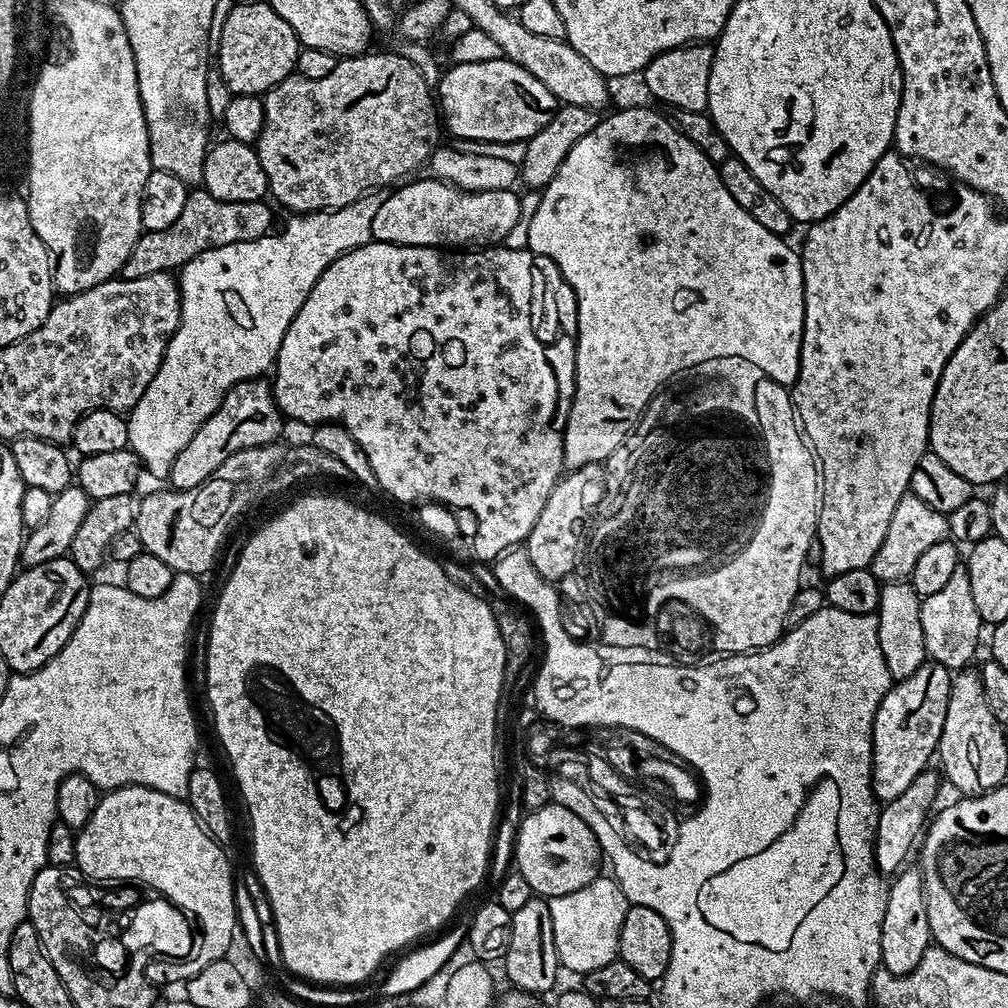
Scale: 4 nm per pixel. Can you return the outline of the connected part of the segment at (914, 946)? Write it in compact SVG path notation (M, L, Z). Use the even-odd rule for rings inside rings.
M908 866L891 881L888 889L886 918L882 918L882 942L880 943L882 968L890 974L904 976L918 966L932 943L930 918L926 914L926 898L924 883L920 880L920 869L916 866L912 868Z

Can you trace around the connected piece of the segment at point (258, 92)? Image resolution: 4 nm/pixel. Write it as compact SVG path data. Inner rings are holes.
M236 2L222 27L218 69L233 96L263 97L265 92L278 86L278 82L296 72L296 59L301 47L290 22L279 16L268 3Z

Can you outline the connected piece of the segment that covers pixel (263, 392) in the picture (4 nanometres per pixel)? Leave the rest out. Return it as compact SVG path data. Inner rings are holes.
M264 378L243 380L228 391L218 410L214 410L198 434L190 438L190 446L184 447L182 454L174 458L174 466L167 477L173 489L193 488L211 480L226 458L247 448L263 448L265 444L274 444L281 439L282 413L276 405L273 385L266 381Z

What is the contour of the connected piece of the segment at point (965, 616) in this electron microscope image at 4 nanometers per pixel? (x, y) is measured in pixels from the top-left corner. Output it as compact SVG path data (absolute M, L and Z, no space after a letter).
M967 567L956 568L946 586L942 586L942 590L921 599L920 621L924 645L928 656L935 663L950 670L964 670L971 665L968 663L980 644L982 621L978 614L978 606L974 606L974 594L970 590L970 574Z

